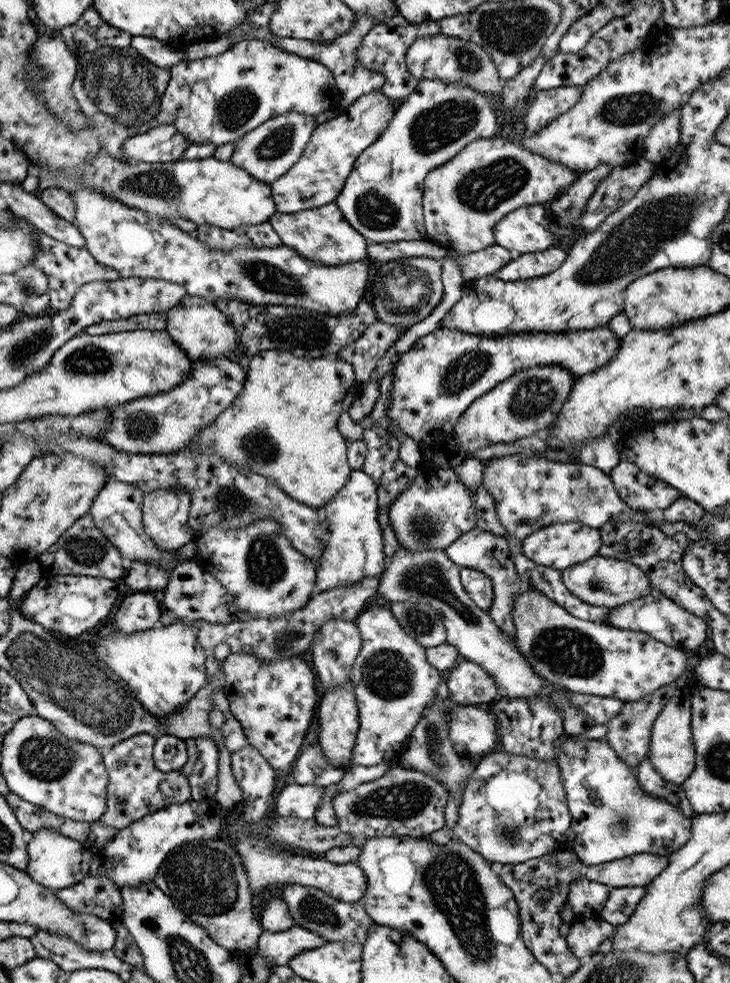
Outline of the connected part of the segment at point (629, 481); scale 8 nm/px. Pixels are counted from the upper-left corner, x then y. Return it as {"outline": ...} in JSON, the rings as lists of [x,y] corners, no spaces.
{"outline":[[[620,459],[608,474],[620,500],[631,509],[655,514],[682,497],[676,488],[643,474],[635,464],[624,459]]]}

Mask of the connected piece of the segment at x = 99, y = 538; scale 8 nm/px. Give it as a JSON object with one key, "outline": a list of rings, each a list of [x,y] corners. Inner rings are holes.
{"outline":[[[89,512],[75,520],[57,540],[51,544],[45,555],[37,558],[42,562],[40,567],[44,578],[63,575],[85,575],[104,578],[107,580],[120,580],[125,576],[126,563],[122,560],[120,552],[117,551],[107,537],[95,527]]]}

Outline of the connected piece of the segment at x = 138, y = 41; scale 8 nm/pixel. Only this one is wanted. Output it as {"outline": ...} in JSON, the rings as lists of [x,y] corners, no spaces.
{"outline":[[[131,36],[128,45],[159,68],[167,69],[183,60],[182,53],[175,53],[168,43],[149,36]]]}

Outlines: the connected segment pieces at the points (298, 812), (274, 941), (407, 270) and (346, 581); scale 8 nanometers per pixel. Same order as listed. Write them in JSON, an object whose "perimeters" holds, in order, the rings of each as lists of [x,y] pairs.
{"perimeters":[[[[295,782],[283,785],[277,792],[275,812],[279,816],[291,816],[299,820],[314,820],[313,814],[319,808],[323,787],[300,785]]],[[[291,925],[283,931],[263,931],[256,942],[257,953],[263,955],[273,966],[287,965],[295,954],[313,950],[325,944],[325,939],[311,930]]],[[[401,258],[389,260],[387,264],[379,266],[379,274],[371,280],[371,296],[373,296],[373,310],[375,316],[385,324],[401,324],[409,328],[416,322],[427,318],[443,294],[441,280],[441,259],[433,258]]],[[[361,469],[352,470],[342,488],[323,506],[328,524],[328,540],[315,568],[313,592],[347,587],[361,577],[378,577],[386,564],[382,551],[383,539],[377,521],[375,483]]]]}

